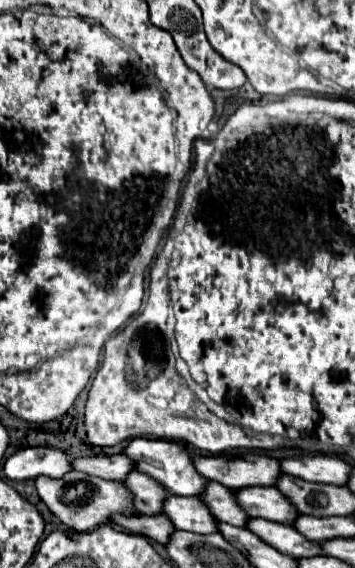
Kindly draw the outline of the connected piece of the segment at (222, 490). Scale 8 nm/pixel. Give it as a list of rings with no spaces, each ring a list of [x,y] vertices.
[[[208,482],[206,492],[200,496],[214,518],[218,518],[220,522],[238,526],[238,528],[246,528],[250,522],[250,516],[244,514],[242,506],[236,502],[236,494],[234,490],[220,486],[220,482]]]

